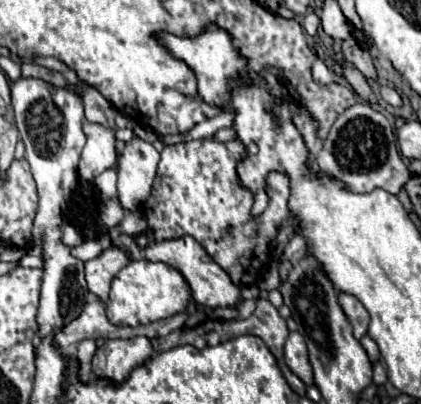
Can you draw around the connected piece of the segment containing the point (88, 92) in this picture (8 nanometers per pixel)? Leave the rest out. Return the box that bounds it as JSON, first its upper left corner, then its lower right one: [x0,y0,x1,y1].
[76,83,116,127]

